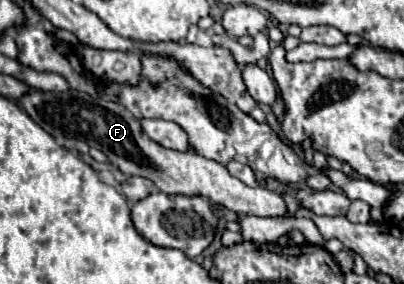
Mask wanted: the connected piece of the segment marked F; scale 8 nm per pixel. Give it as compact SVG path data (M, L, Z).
M30 88L20 98L22 108L28 112L28 116L42 126L48 134L54 138L66 136L66 138L82 138L90 148L102 150L110 164L114 164L120 172L126 176L144 176L150 178L158 190L166 194L186 194L194 196L200 194L214 204L220 204L228 210L234 210L238 214L254 214L254 216L288 216L286 204L282 196L268 188L250 188L238 178L230 176L228 168L216 160L208 160L194 150L188 152L176 152L160 146L158 142L150 140L140 120L132 116L128 108L116 102L108 102L102 98L94 98L86 92L68 90L68 92L44 92L38 88Z

